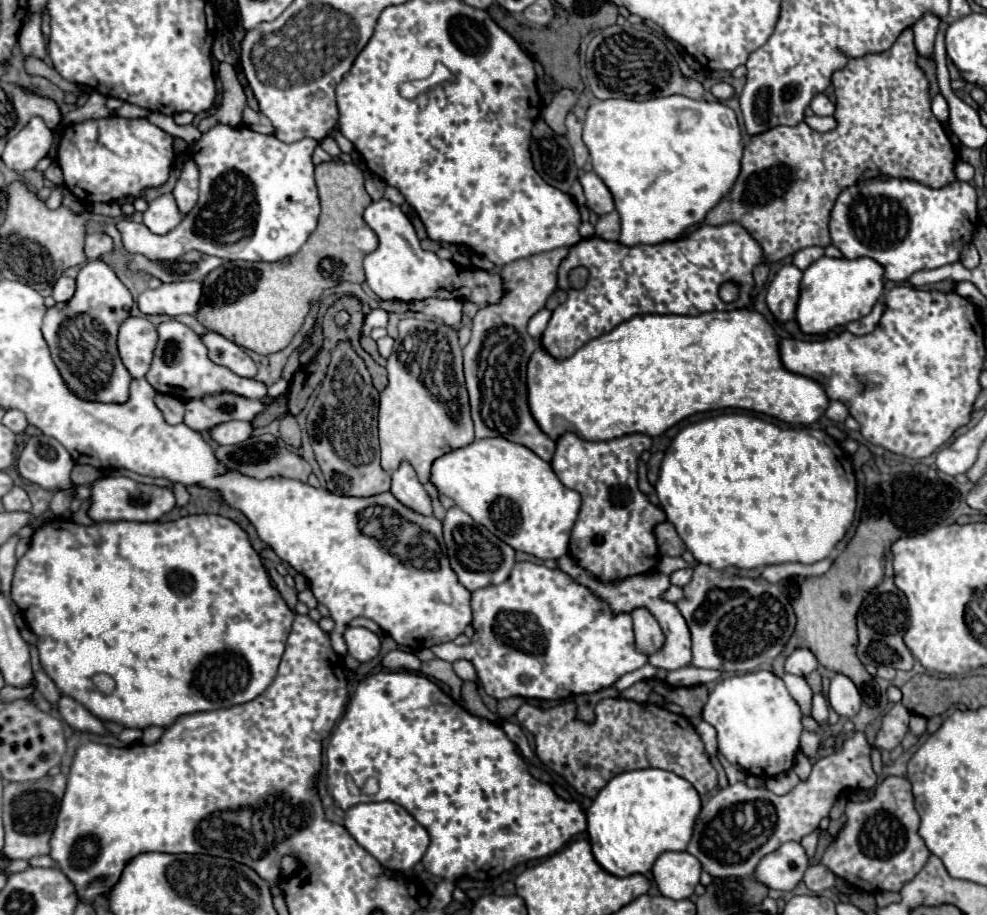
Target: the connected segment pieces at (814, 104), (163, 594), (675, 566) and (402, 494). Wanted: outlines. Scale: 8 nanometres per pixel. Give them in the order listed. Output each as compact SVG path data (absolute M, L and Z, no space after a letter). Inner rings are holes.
M817 94L817 96L811 100L811 110L813 110L817 116L833 116L835 106L829 102L829 98L827 98L825 94Z
M215 514L185 516L175 522L165 522L165 524L99 522L93 526L81 526L71 520L57 518L33 534L29 550L25 552L23 558L17 560L11 598L23 610L27 626L35 632L41 666L49 674L49 678L57 684L61 694L83 704L93 716L105 722L117 722L125 728L147 728L147 726L167 728L179 716L185 716L185 714L231 708L235 704L245 704L245 702L255 700L255 696L259 696L259 692L265 692L265 688L271 684L271 680L277 674L281 656L285 652L285 642L295 618L293 610L285 604L281 594L271 584L271 578L259 554L249 544L249 538L241 530L241 526L229 518L215 516ZM101 672L109 674L117 682L115 692L109 696L99 692L91 680L95 674L101 674Z
M663 558L661 562L659 562L659 572L667 572L667 574L671 574L671 572L675 572L675 570L681 570L681 568L695 568L697 566L697 562L685 562L683 558Z
M403 462L395 472L393 472L393 484L391 484L391 494L407 508L413 512L419 512L423 516L431 516L431 498L423 490L421 482L415 476L415 470L411 468L409 462Z

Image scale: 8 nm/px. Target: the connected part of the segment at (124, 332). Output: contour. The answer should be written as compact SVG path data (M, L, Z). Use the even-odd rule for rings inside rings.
M127 318L121 324L117 348L125 368L133 378L143 378L149 372L155 344L157 332L147 318Z

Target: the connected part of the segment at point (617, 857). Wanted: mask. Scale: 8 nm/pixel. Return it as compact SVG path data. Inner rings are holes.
M631 770L615 776L587 810L587 832L593 856L613 876L647 874L663 852L683 852L701 810L697 790L681 776L659 770Z

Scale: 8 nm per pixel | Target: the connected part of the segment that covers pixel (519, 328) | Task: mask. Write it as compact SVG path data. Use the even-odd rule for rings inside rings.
M557 248L523 260L515 260L501 268L507 294L499 304L483 306L473 318L473 336L463 348L465 380L471 398L471 414L475 422L477 438L507 438L515 444L523 444L535 452L541 460L551 460L555 454L555 442L547 438L527 406L527 386L525 386L525 366L533 350L535 340L527 334L527 322L533 314L545 308L547 298L557 290L557 270L561 260L567 258L569 248ZM513 328L513 330L503 330Z

